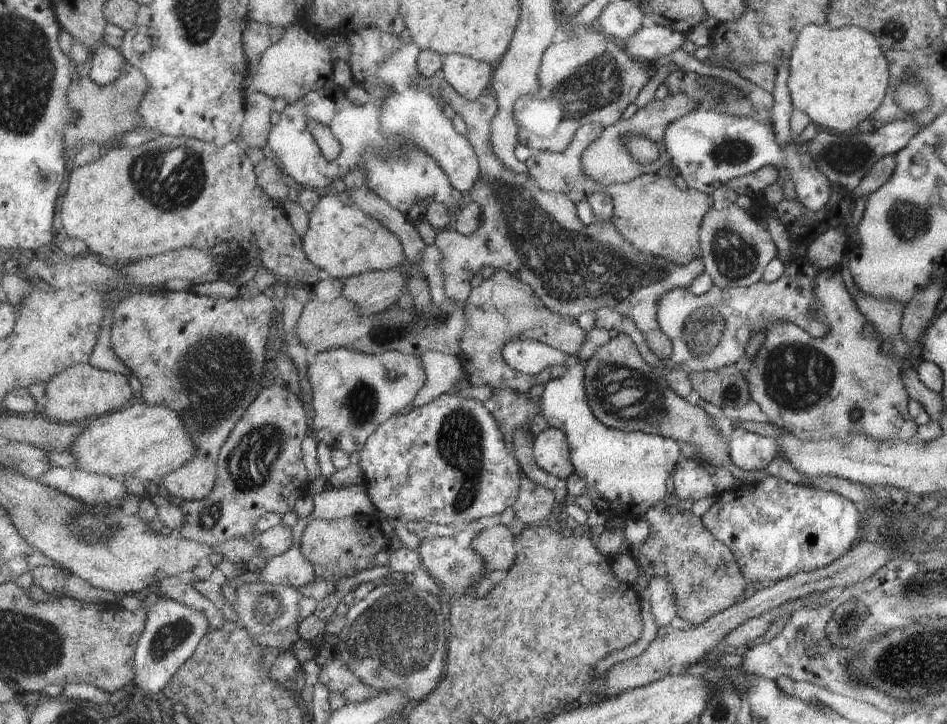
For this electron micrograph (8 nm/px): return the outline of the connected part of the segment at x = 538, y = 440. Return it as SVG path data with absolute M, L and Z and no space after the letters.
M546 428L534 437L534 456L537 464L545 472L566 481L576 472L571 454L567 433L558 428Z

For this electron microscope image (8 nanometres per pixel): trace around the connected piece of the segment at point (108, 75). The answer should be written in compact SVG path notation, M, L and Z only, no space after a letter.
M106 44L99 46L92 55L90 76L99 86L107 86L119 80L123 66L128 63L120 50Z

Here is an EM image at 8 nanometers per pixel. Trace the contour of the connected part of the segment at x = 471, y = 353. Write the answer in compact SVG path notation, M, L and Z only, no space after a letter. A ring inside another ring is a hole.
M496 269L493 276L471 289L464 307L469 328L463 332L461 355L465 377L472 386L486 386L494 391L511 388L515 392L527 393L537 385L537 380L531 378L537 374L510 368L503 358L503 348L507 348L511 340L537 340L569 355L578 355L587 340L587 332L575 317L555 314L545 306L532 286L503 269ZM519 374L523 376L523 388L519 388Z

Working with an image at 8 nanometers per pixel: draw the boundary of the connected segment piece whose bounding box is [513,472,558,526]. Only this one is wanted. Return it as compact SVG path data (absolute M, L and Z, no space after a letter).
M522 472L522 490L513 507L516 518L527 526L544 524L556 506L555 492L535 484L535 481L529 480L527 474Z

